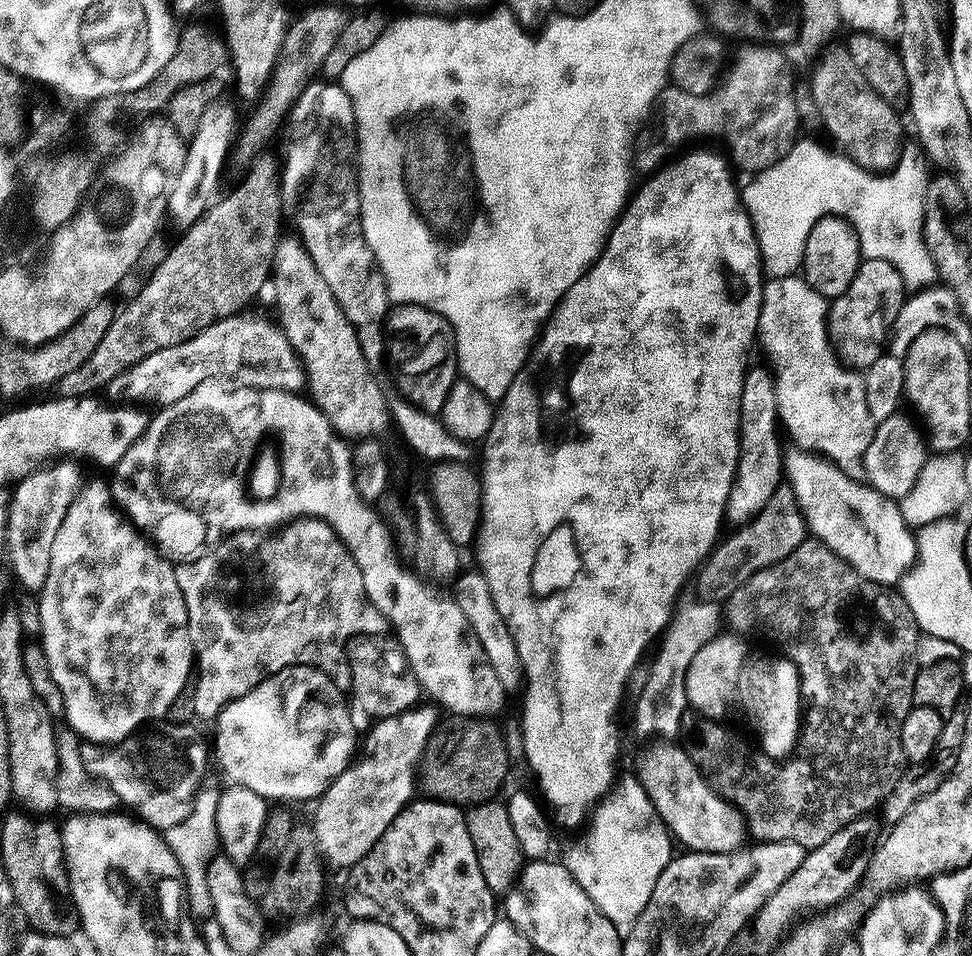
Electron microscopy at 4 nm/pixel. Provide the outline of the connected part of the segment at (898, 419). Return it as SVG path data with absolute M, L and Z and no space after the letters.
M897 414L879 421L875 425L872 441L864 455L864 476L869 487L888 499L901 500L905 497L915 486L920 469L926 461L925 437L917 421L911 415L909 416Z

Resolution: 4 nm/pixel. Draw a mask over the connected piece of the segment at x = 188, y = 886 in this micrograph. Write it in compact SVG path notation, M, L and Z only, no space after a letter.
M207 774L199 784L194 795L192 811L180 824L164 832L167 845L178 861L183 872L185 885L185 903L189 913L198 920L209 919L212 916L212 899L208 886L208 866L218 850L217 838L217 808L224 786L220 784L219 775Z

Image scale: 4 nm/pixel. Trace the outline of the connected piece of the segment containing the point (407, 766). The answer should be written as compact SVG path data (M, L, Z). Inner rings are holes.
M424 702L394 717L377 719L368 737L365 740L363 737L358 759L319 799L320 806L316 810L316 817L310 820L310 827L320 858L329 869L355 868L365 852L376 845L378 838L386 834L400 812L417 795L420 761L427 750L428 740L438 727L437 709L428 704Z

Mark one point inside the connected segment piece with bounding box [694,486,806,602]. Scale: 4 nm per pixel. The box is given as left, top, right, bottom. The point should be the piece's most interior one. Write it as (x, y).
(778, 529)

